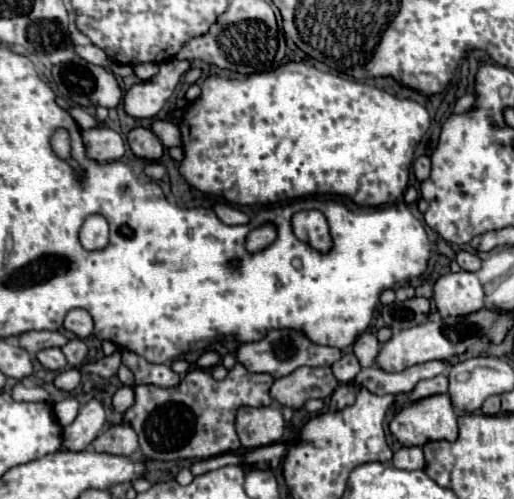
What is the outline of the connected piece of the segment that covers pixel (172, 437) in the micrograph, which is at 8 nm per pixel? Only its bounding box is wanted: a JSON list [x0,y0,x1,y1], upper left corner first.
[125,364,273,460]

